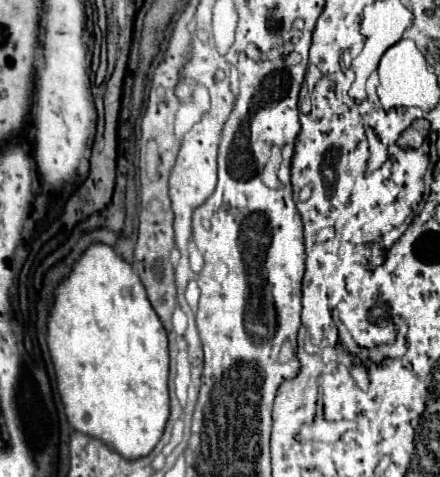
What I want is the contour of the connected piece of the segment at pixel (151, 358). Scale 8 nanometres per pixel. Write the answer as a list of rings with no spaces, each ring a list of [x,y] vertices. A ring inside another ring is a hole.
[[[92,244],[74,264],[70,276],[56,288],[48,318],[48,348],[70,426],[80,434],[104,442],[122,458],[138,460],[148,456],[162,438],[170,418],[168,338],[146,298],[144,286],[132,266],[124,262],[114,248]]]

